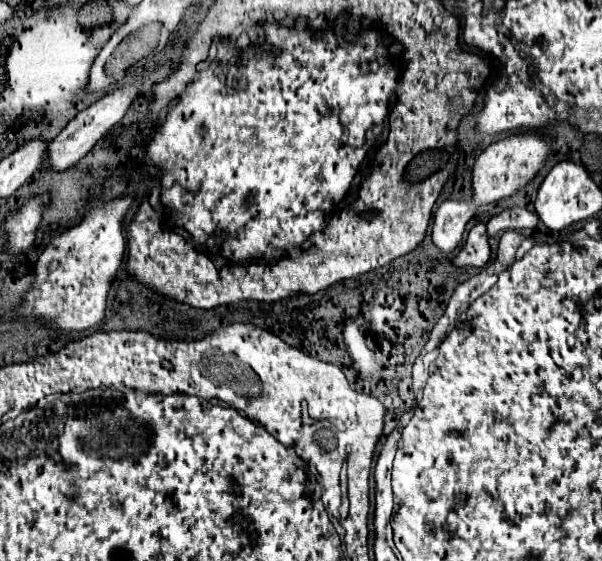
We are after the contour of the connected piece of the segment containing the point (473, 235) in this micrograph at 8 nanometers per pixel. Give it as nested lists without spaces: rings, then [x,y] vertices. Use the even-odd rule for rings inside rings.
[[[479,223],[469,231],[465,245],[455,257],[451,257],[451,263],[455,267],[485,267],[489,257],[491,249],[487,243],[487,229],[483,223]]]

